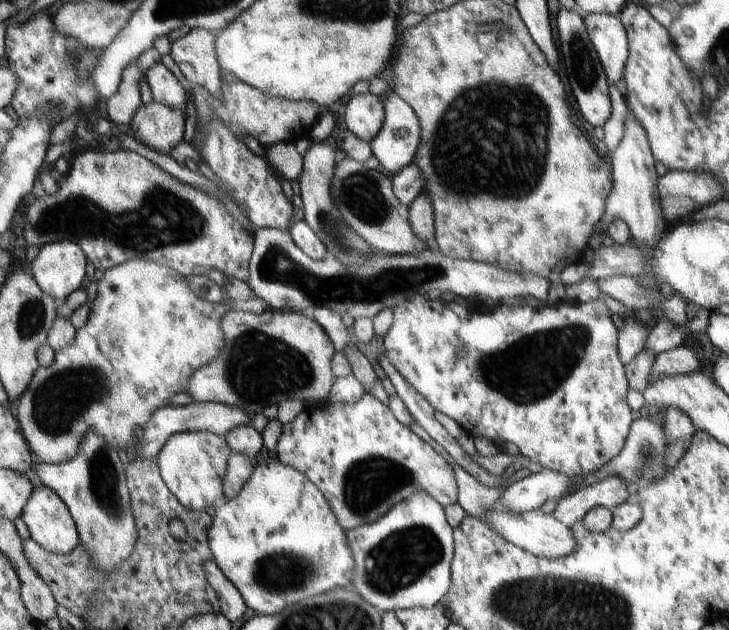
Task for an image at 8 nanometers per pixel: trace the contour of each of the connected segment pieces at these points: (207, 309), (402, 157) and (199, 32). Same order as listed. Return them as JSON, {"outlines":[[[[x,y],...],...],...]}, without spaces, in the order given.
{"outlines":[[[[129,259],[121,263],[119,266],[102,272],[98,276],[98,294],[94,298],[94,302],[90,304],[91,312],[86,322],[86,326],[82,326],[80,330],[76,330],[74,342],[68,348],[62,348],[55,352],[55,360],[50,367],[39,367],[34,375],[28,388],[22,392],[22,396],[18,398],[18,425],[20,431],[26,440],[27,446],[31,453],[34,453],[42,462],[49,466],[59,466],[62,462],[69,462],[76,456],[78,444],[80,440],[88,434],[88,432],[96,432],[100,436],[104,436],[108,440],[108,446],[112,446],[114,450],[125,450],[128,454],[135,450],[137,437],[136,428],[144,431],[146,424],[150,422],[150,416],[164,406],[170,405],[170,398],[174,394],[180,392],[186,393],[188,390],[188,380],[192,376],[194,370],[198,370],[200,366],[212,362],[220,350],[224,348],[224,334],[220,330],[220,320],[224,317],[227,310],[222,303],[210,303],[202,298],[198,298],[188,286],[186,280],[180,276],[178,272],[174,272],[168,266],[159,265],[152,261],[144,261],[143,259]]],[[[390,88],[385,96],[382,96],[381,101],[384,106],[384,122],[382,122],[380,132],[369,144],[373,156],[380,162],[382,171],[394,176],[414,160],[414,154],[420,144],[420,126],[412,108],[394,92],[393,88]]],[[[192,29],[189,34],[169,44],[168,54],[192,86],[204,88],[222,100],[220,64],[216,62],[216,35],[205,29]]]]}

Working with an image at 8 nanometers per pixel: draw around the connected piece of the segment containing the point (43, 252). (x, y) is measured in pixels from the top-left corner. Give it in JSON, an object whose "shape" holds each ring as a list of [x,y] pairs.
{"shape":[[[59,241],[43,245],[32,262],[32,275],[40,290],[54,300],[66,298],[85,287],[87,257],[76,242]]]}

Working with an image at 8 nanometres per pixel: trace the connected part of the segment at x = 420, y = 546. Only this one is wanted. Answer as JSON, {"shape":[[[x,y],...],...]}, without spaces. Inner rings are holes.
{"shape":[[[414,492],[376,522],[346,530],[344,534],[354,558],[352,590],[378,611],[432,608],[450,590],[453,529],[446,521],[444,507],[428,492]]]}

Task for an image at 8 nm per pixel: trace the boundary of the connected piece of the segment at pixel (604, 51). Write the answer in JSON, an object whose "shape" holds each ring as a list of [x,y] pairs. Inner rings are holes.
{"shape":[[[593,13],[582,17],[586,32],[604,68],[607,82],[616,84],[624,77],[630,56],[626,30],[616,14]]]}

